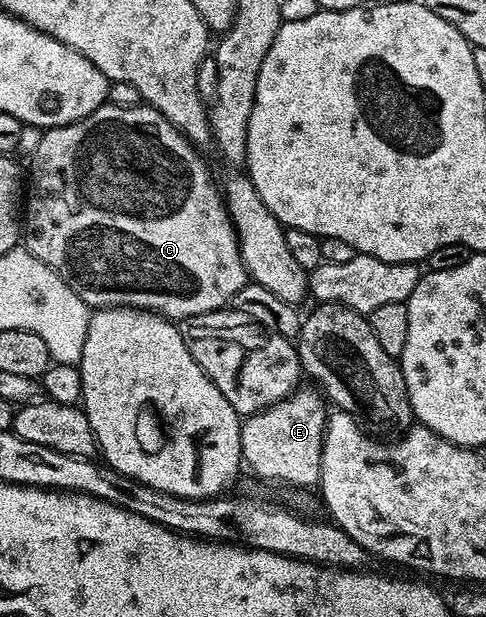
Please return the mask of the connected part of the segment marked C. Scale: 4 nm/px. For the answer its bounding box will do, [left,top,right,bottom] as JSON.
[22,104,250,320]

